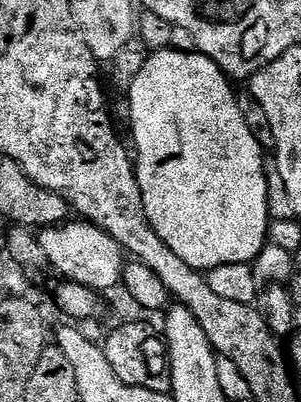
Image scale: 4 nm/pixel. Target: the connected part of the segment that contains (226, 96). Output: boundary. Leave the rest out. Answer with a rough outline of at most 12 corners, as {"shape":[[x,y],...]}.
{"shape":[[199,52],[128,86],[154,232],[190,268],[254,263],[266,151]]}

